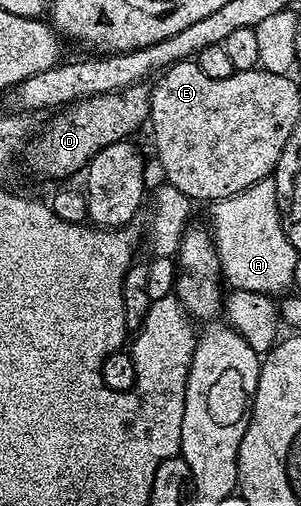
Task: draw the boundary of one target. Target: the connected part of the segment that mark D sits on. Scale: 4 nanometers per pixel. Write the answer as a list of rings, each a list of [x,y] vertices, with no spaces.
[[[142,82],[124,88],[121,92],[89,96],[86,100],[76,101],[58,111],[54,115],[58,116],[42,130],[37,145],[35,140],[28,149],[30,170],[46,176],[49,180],[61,180],[64,176],[73,176],[77,171],[80,173],[88,169],[89,161],[95,154],[99,154],[99,150],[103,150],[103,146],[111,146],[111,142],[129,140],[132,132],[146,127],[150,95],[150,85]]]

